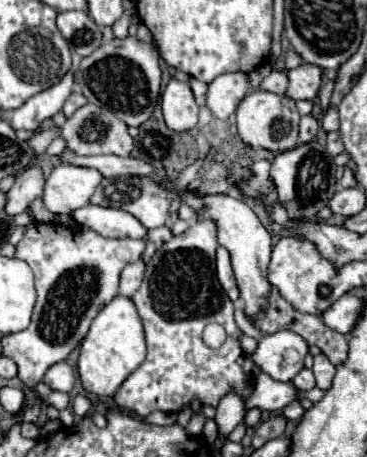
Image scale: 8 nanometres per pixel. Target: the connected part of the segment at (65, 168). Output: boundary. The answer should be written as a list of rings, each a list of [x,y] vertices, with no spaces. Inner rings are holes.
[[[61,164],[45,180],[43,204],[53,214],[71,214],[89,202],[101,180],[103,176],[95,168]]]

